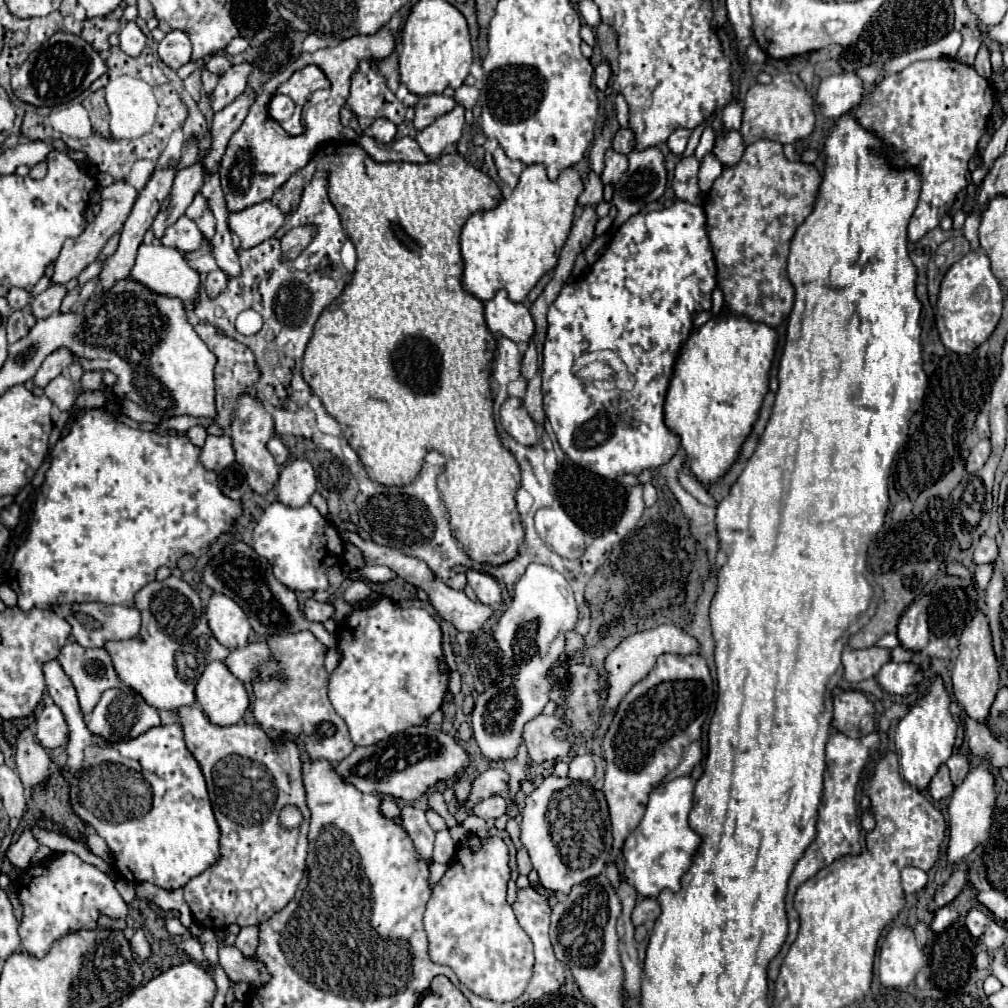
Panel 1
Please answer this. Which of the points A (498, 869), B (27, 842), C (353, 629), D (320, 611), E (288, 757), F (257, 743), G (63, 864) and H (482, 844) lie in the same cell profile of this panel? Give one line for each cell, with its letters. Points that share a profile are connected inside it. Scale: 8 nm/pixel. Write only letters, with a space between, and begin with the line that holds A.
A H
B
C
D
E F
G

